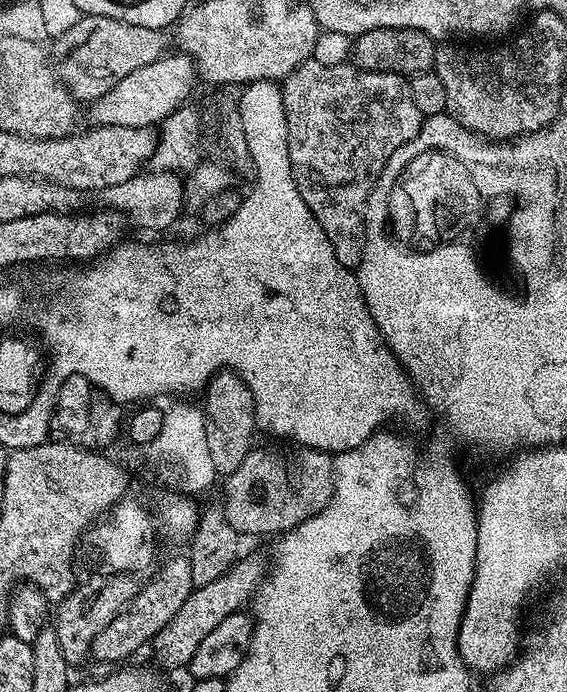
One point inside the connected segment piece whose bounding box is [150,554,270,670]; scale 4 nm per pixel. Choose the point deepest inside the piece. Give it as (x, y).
(175, 644)

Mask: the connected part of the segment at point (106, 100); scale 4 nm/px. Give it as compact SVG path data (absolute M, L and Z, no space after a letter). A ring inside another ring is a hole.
M183 54L165 55L155 60L150 66L142 66L142 70L134 70L134 74L126 74L114 90L106 90L102 98L91 101L86 116L96 126L126 126L127 128L152 128L163 125L167 116L171 116L198 84L196 65L191 56Z

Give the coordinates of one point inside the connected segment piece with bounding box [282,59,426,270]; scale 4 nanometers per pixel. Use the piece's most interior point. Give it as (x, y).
(344, 124)

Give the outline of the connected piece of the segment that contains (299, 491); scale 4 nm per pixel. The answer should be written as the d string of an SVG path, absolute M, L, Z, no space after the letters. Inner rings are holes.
M253 447L242 458L242 466L226 477L224 517L241 537L279 537L321 512L330 502L336 481L333 457L317 448L284 447L288 448Z

